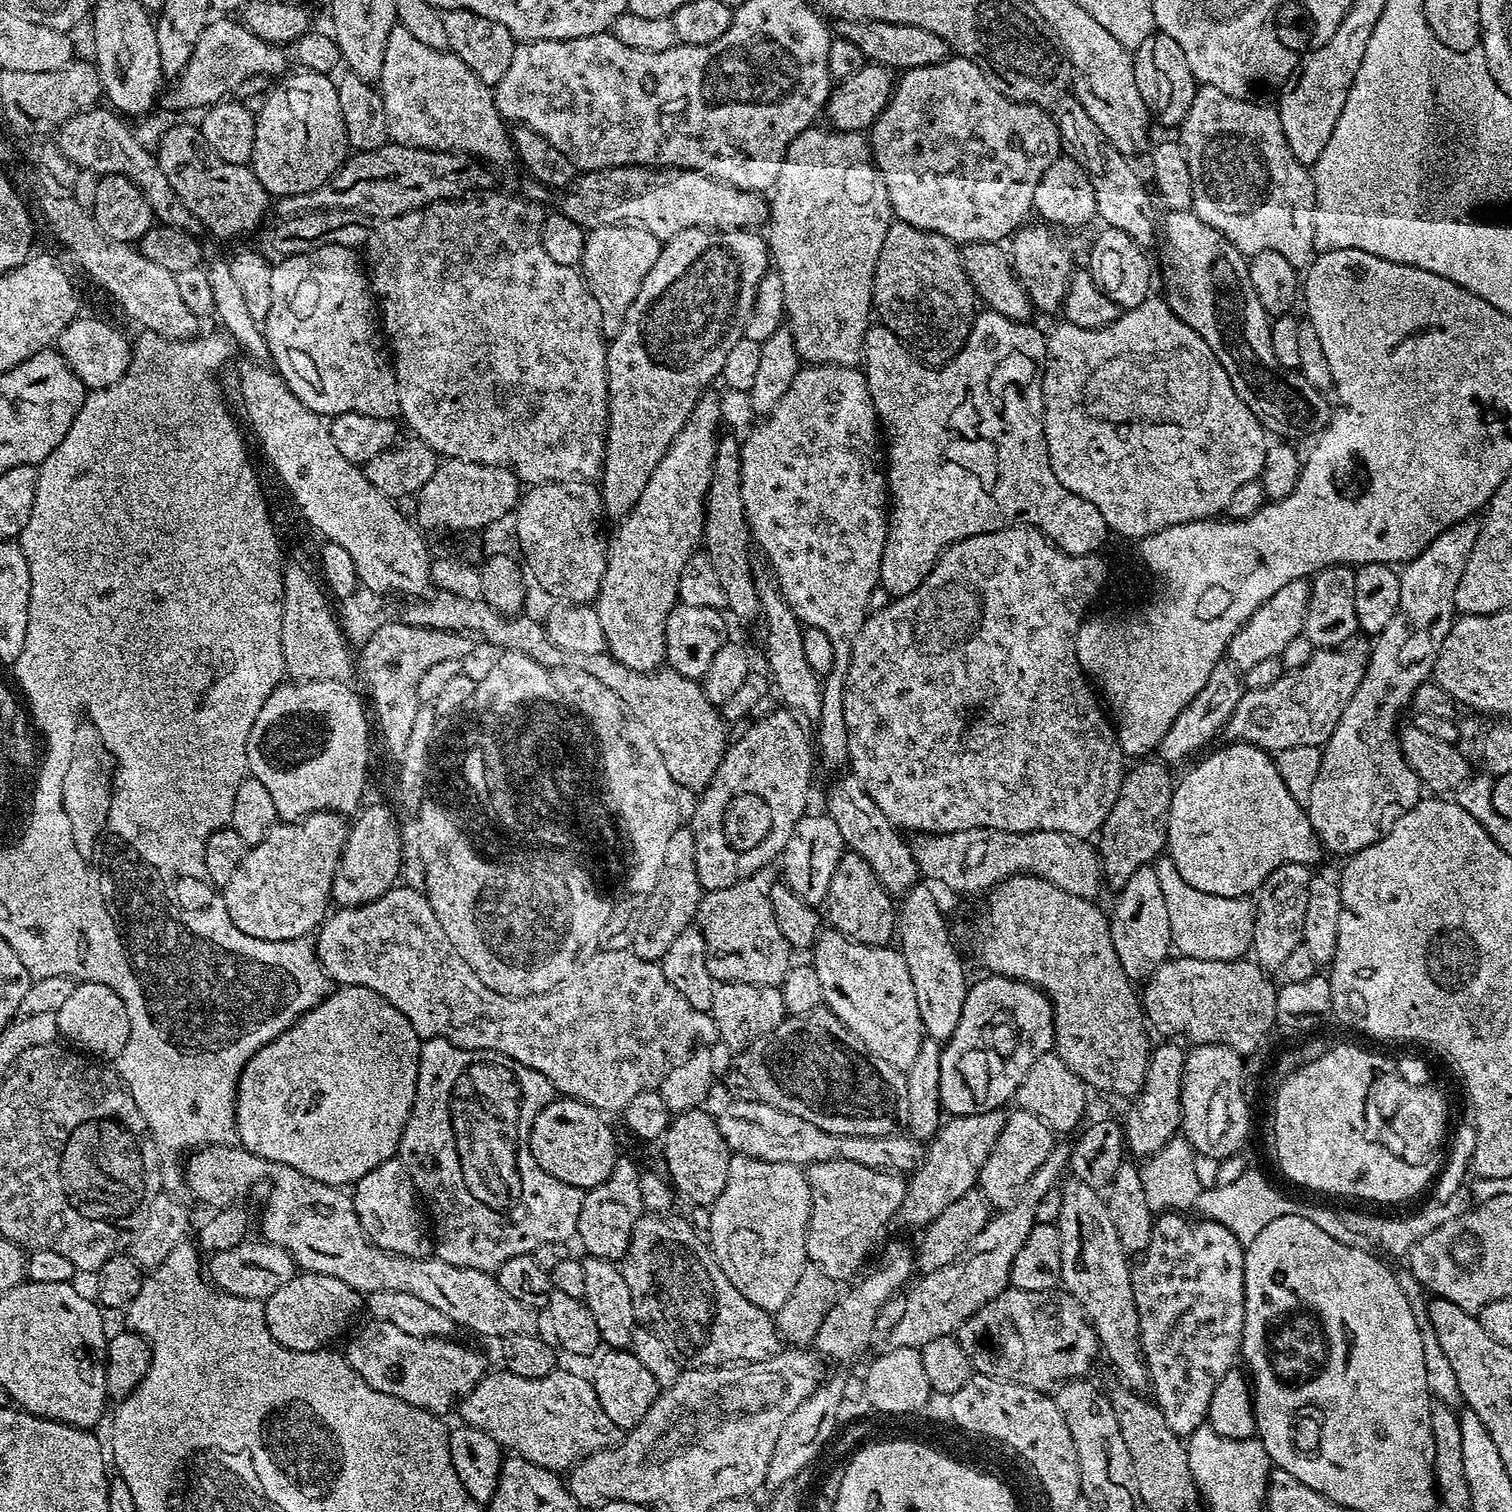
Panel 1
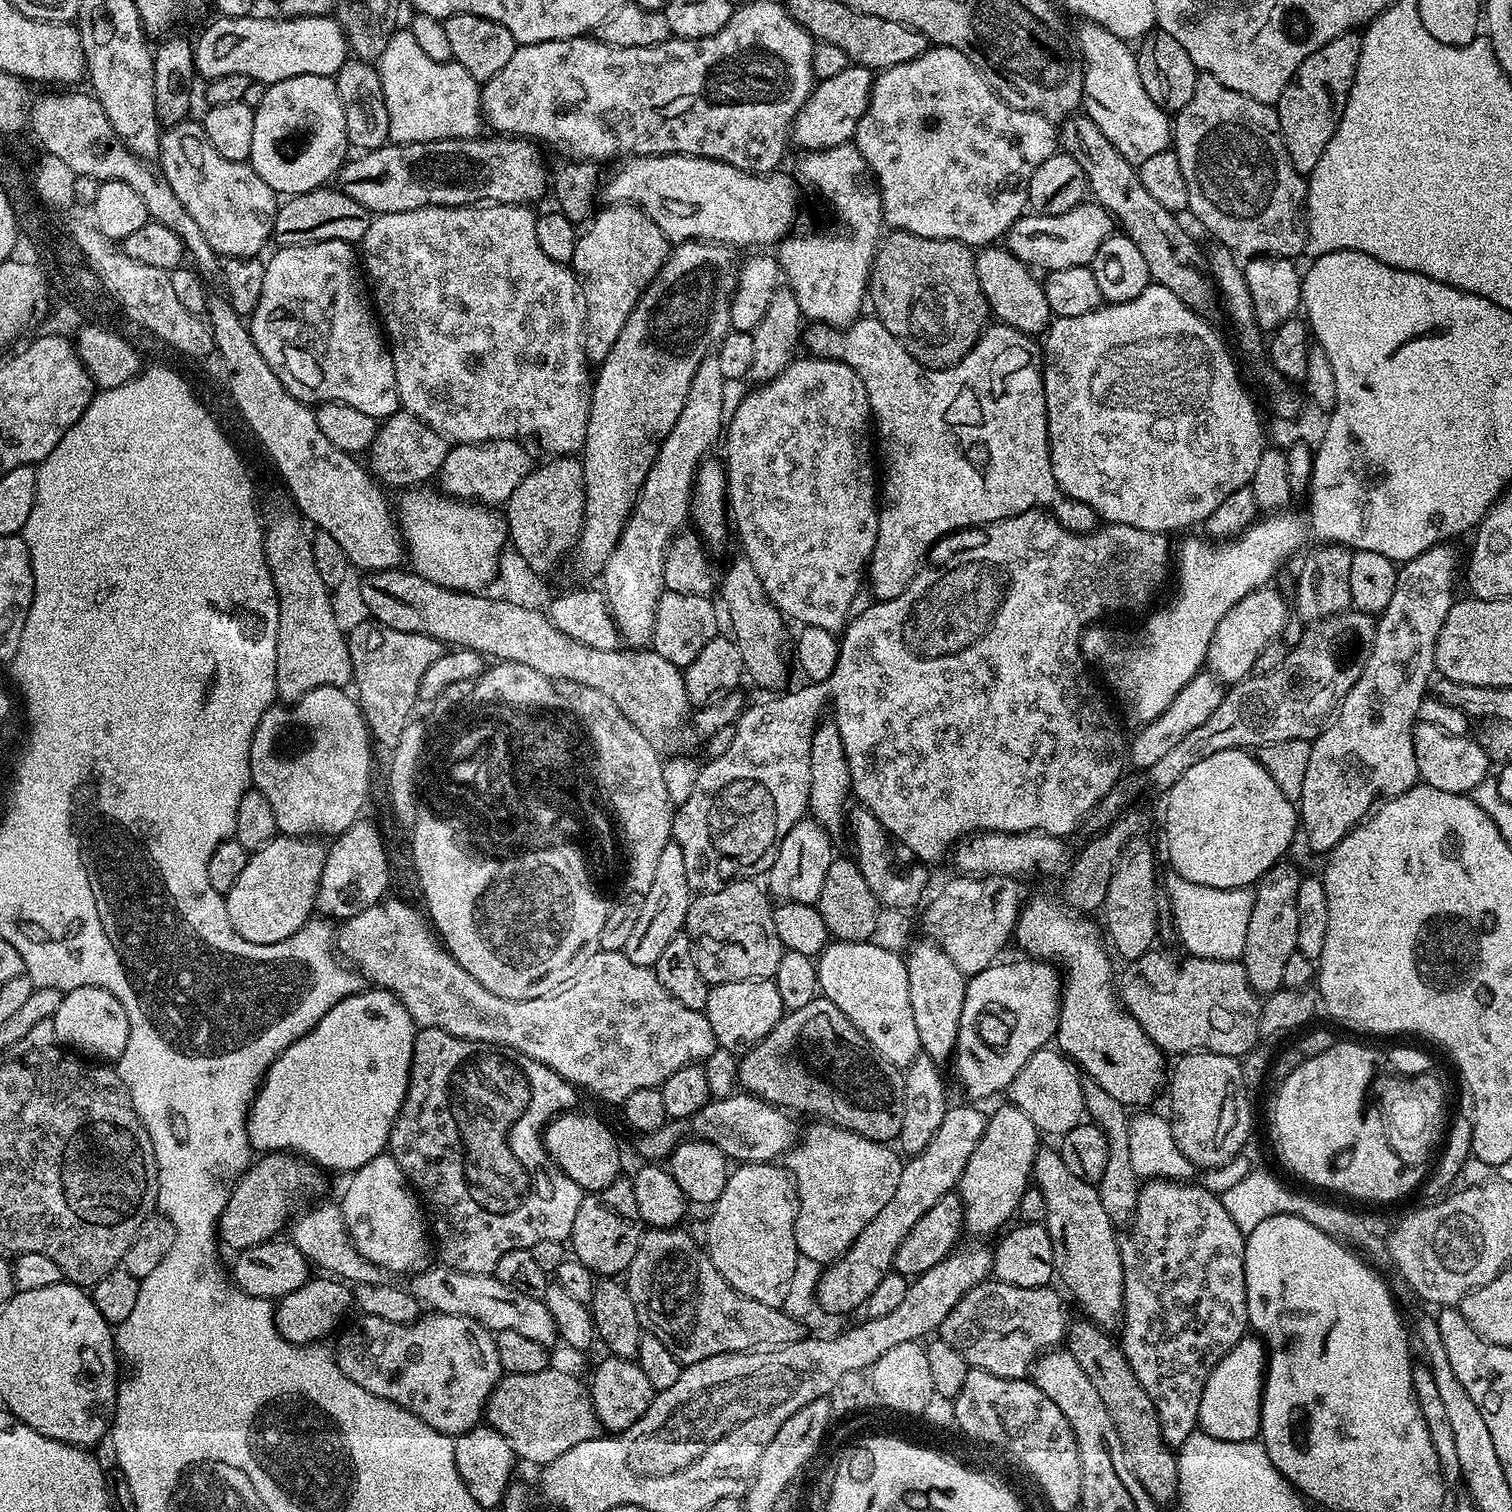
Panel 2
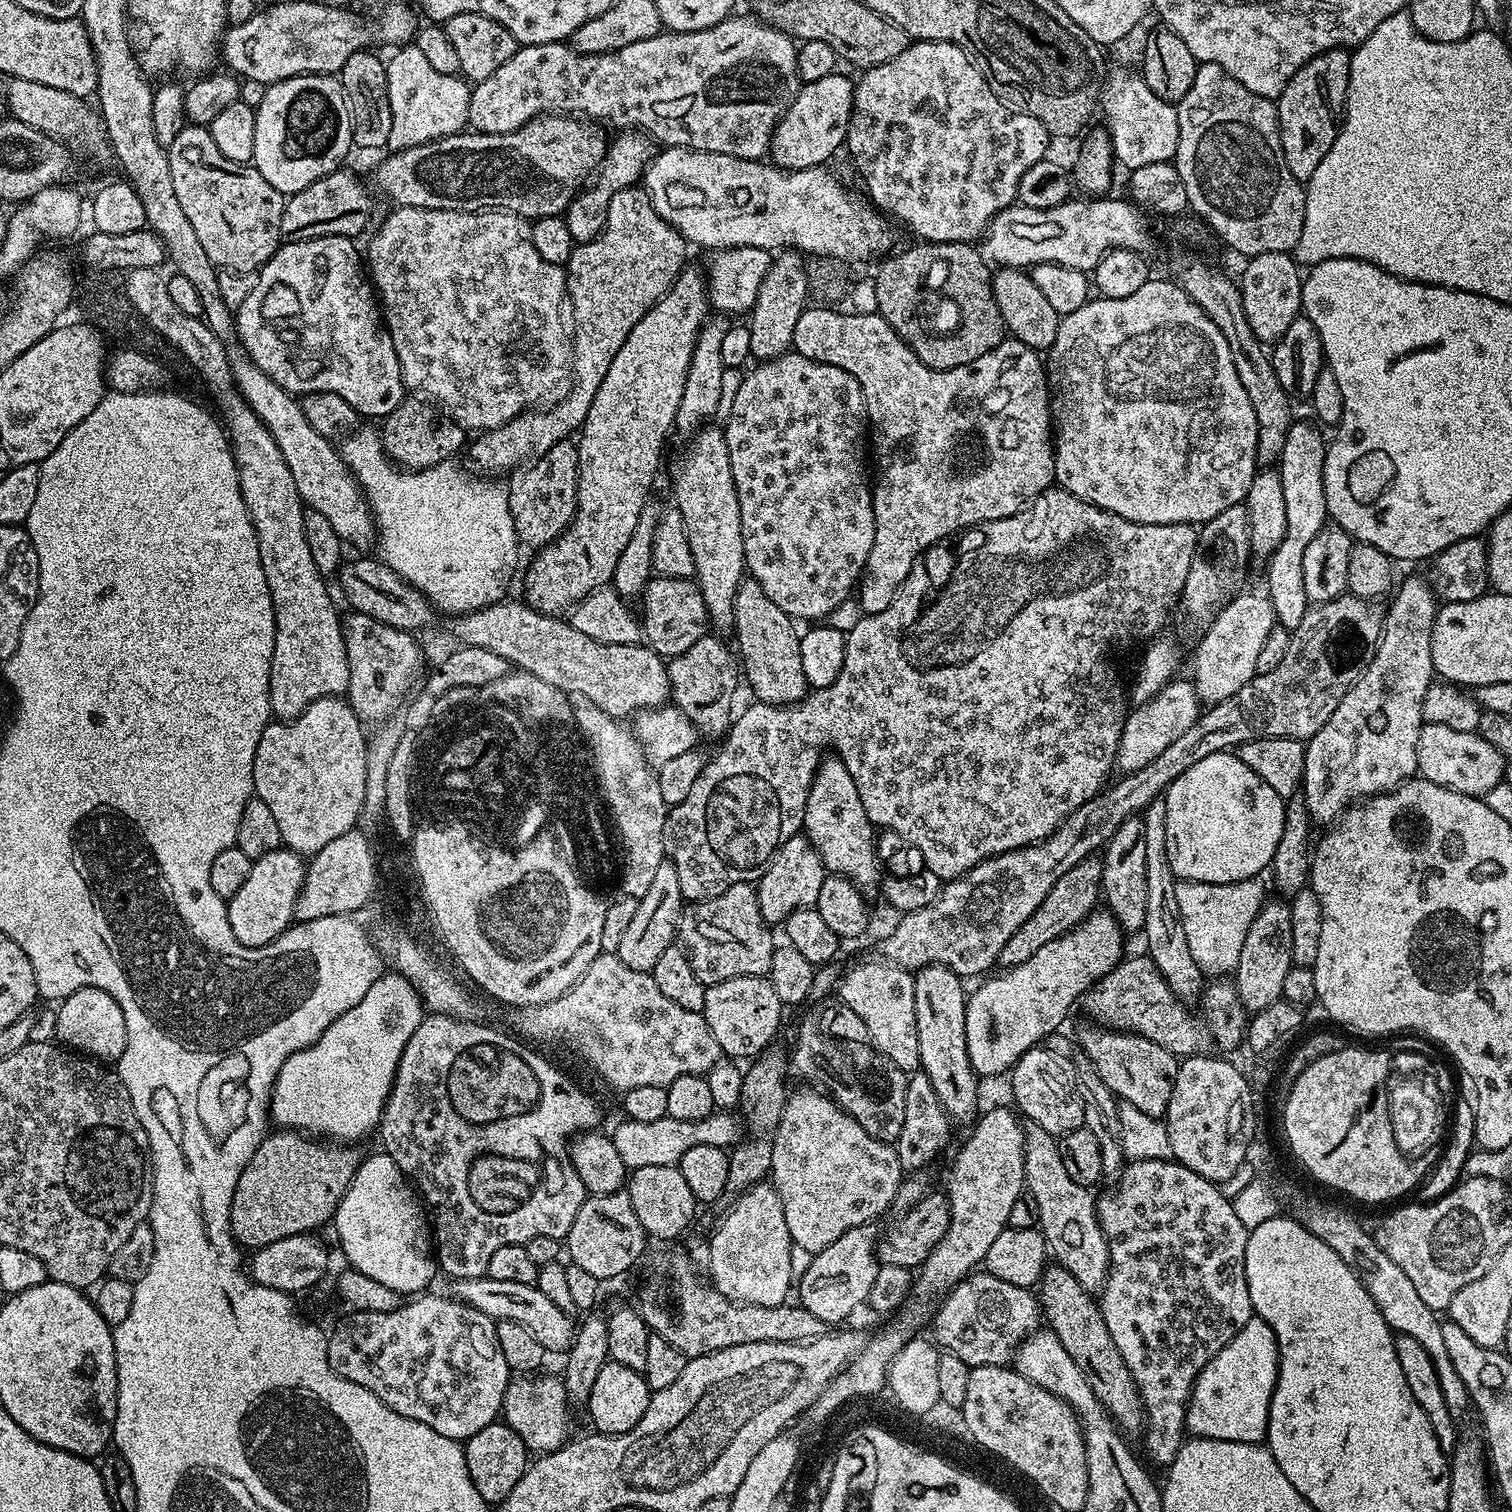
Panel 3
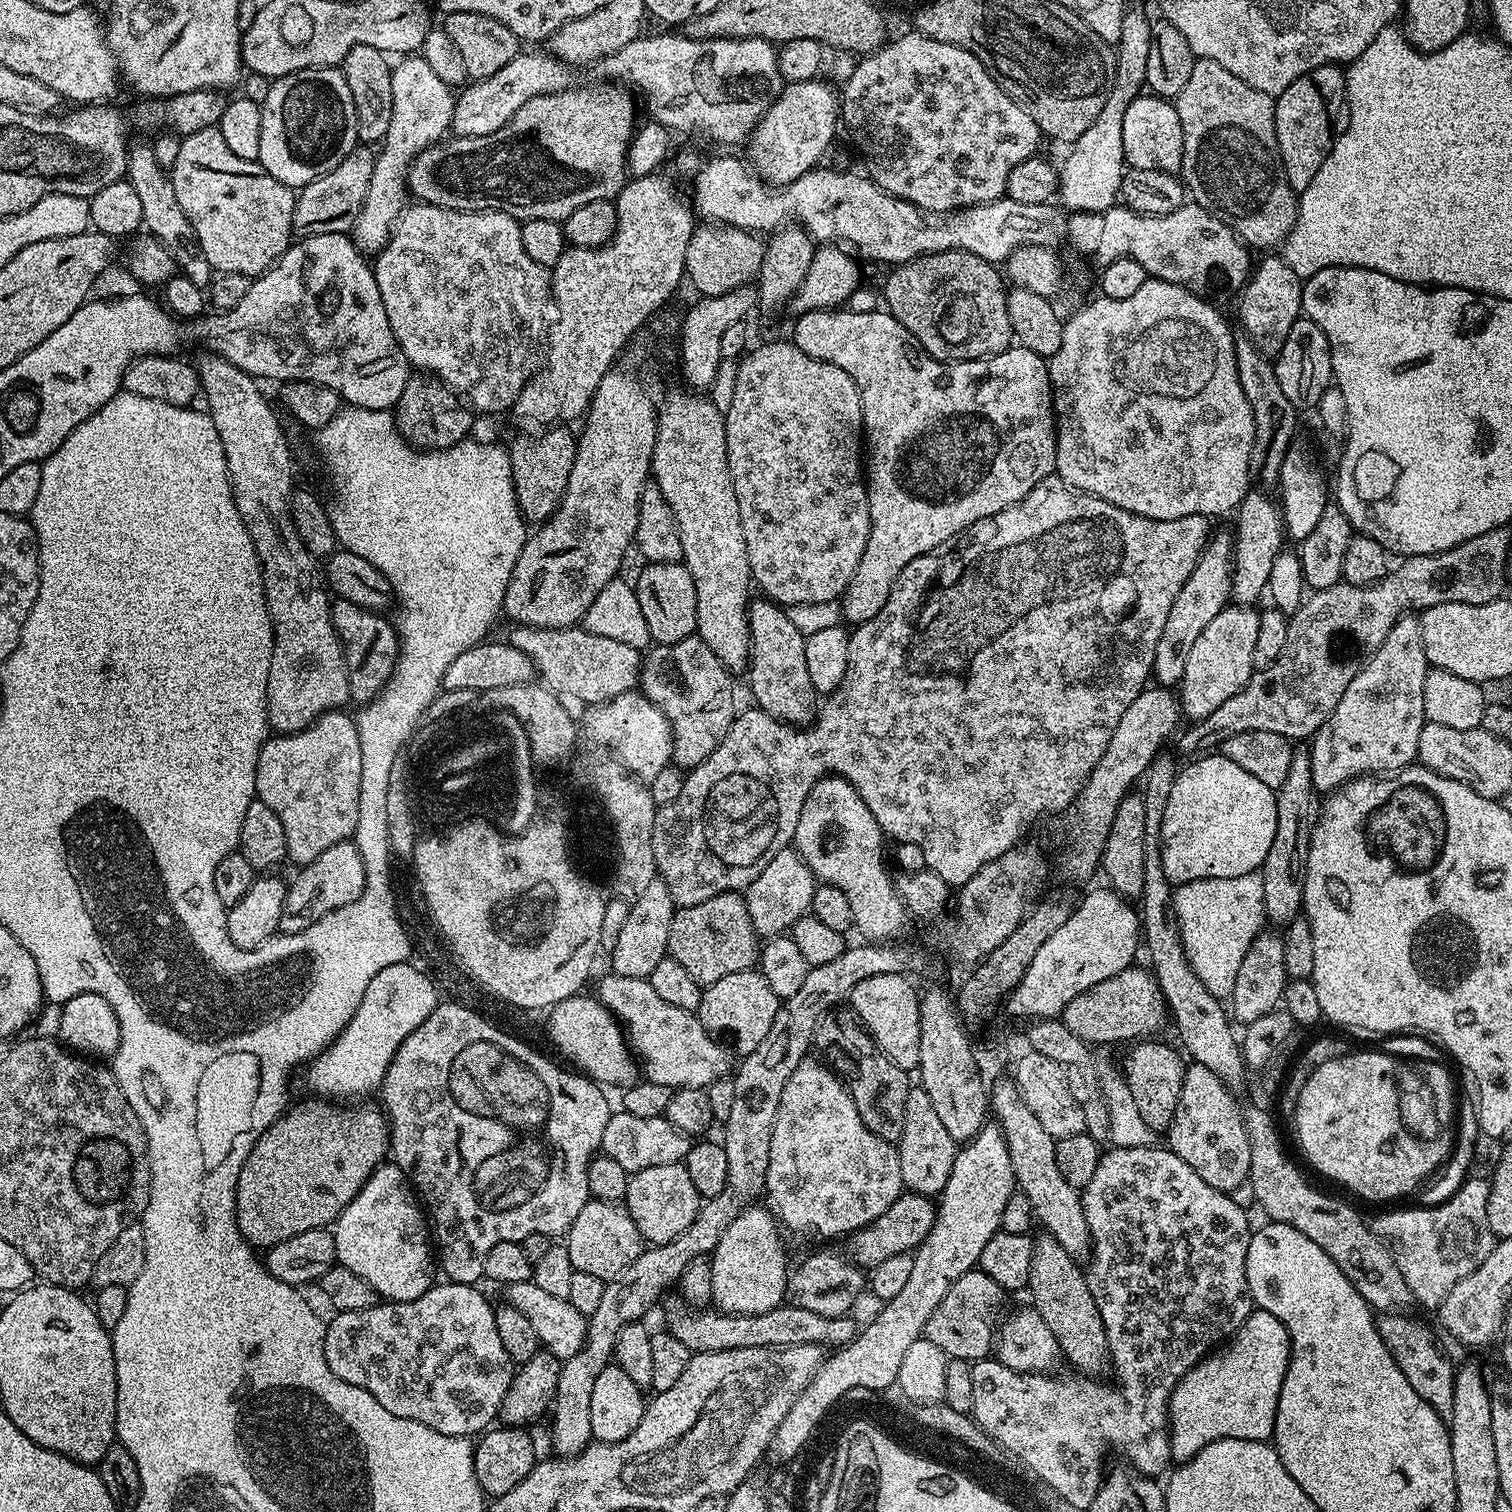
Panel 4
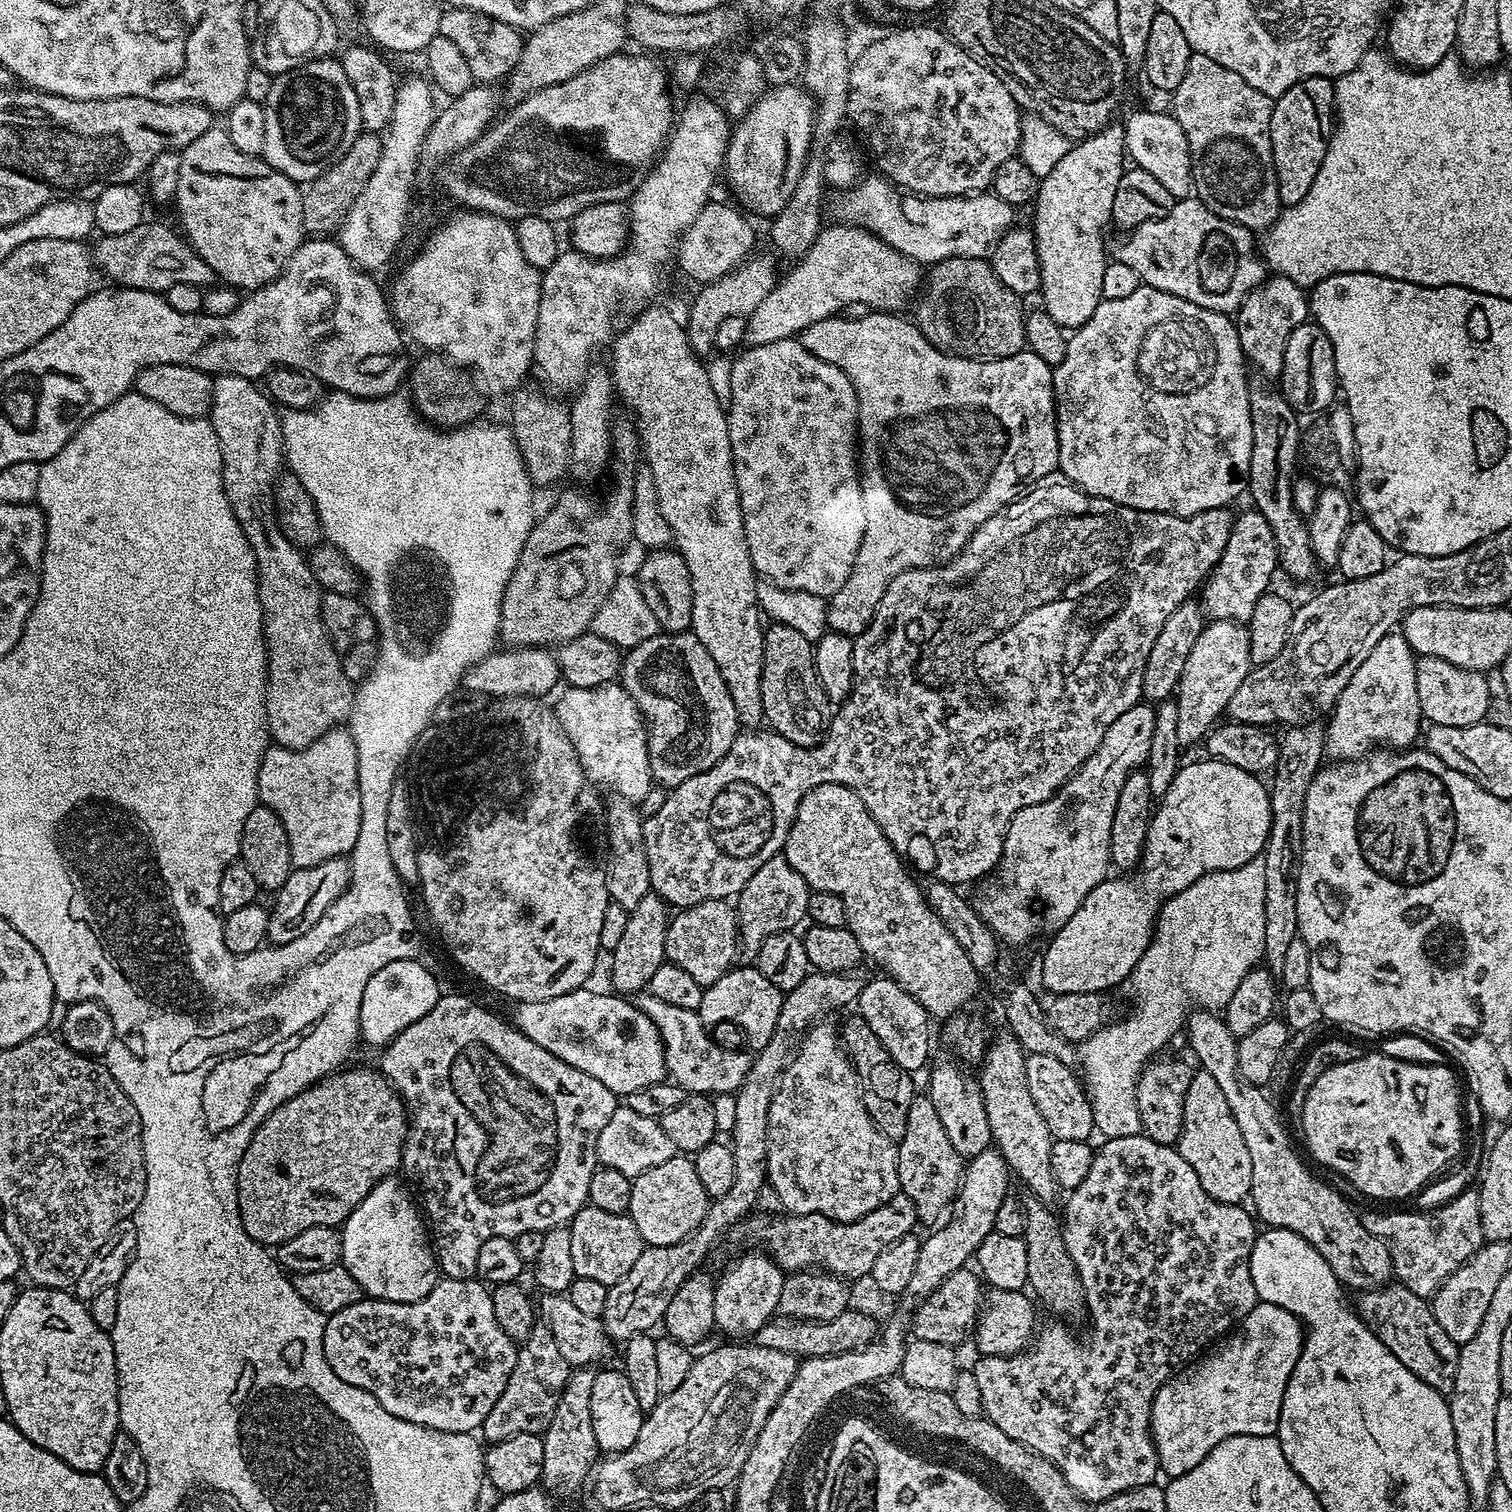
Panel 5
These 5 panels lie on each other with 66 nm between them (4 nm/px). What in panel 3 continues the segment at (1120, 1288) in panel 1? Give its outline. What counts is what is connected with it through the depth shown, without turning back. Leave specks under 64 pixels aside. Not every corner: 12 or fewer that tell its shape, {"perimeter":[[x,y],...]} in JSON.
{"perimeter":[[1024,1124],[1024,1187],[1055,1263],[1087,1292],[1108,1277],[1096,1196],[1057,1137]]}

